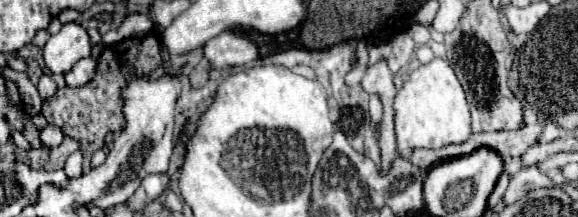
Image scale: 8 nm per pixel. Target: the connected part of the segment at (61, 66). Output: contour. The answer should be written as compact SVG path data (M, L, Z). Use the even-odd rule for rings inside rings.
M66 23L44 45L44 63L52 73L68 73L80 59L92 51L88 33L78 23Z

